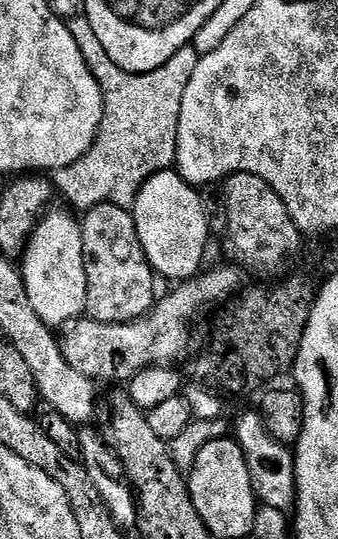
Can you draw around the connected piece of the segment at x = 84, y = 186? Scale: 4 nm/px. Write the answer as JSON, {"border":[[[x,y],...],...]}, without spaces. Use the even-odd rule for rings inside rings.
{"border":[[[84,28],[75,33],[78,46],[84,55],[88,68],[96,75],[96,81],[104,95],[104,113],[100,128],[96,131],[96,140],[82,158],[78,158],[68,168],[57,168],[54,172],[54,188],[73,204],[71,207],[92,210],[99,204],[113,204],[116,208],[131,209],[136,202],[136,195],[141,186],[156,172],[171,169],[176,162],[176,135],[178,134],[178,118],[182,106],[182,94],[186,90],[186,82],[190,82],[190,74],[198,59],[195,47],[189,46],[178,50],[172,58],[153,72],[142,72],[144,80],[132,80],[132,88],[116,88],[120,84],[120,73],[123,71],[113,61],[105,48],[100,45],[101,37],[92,28]]]}

